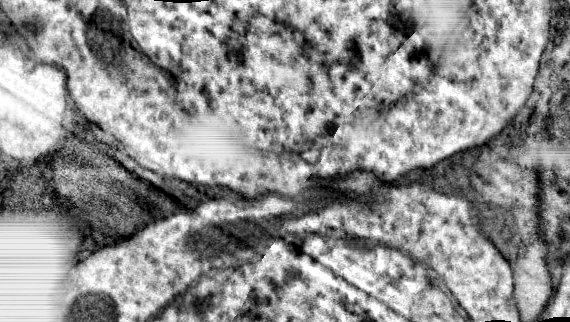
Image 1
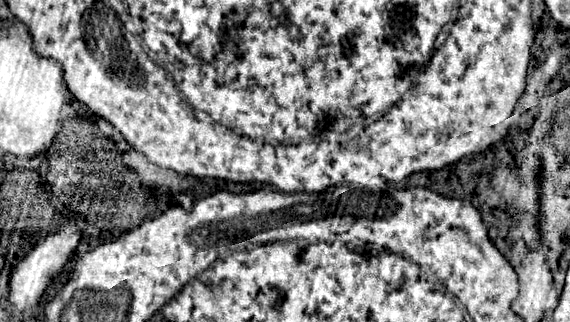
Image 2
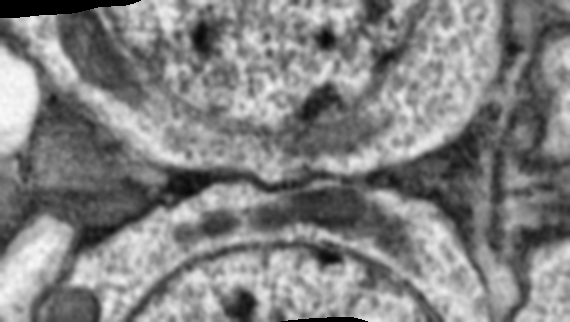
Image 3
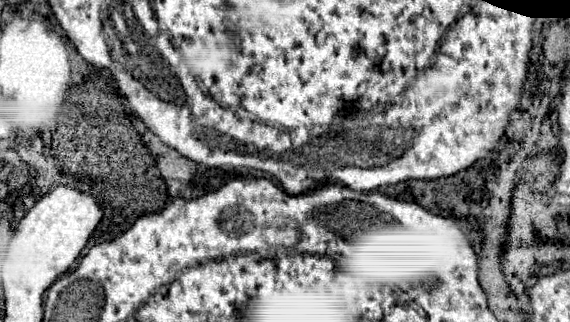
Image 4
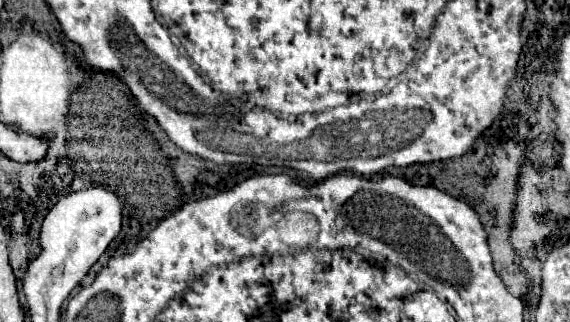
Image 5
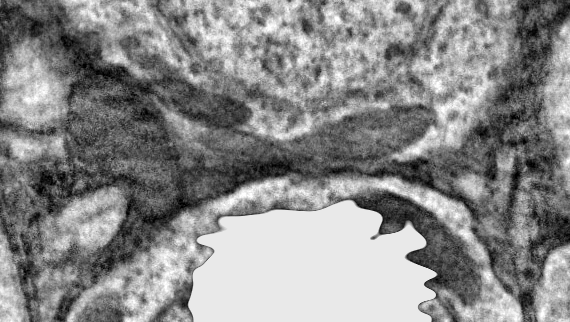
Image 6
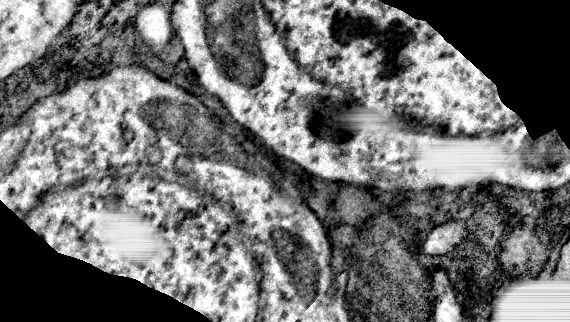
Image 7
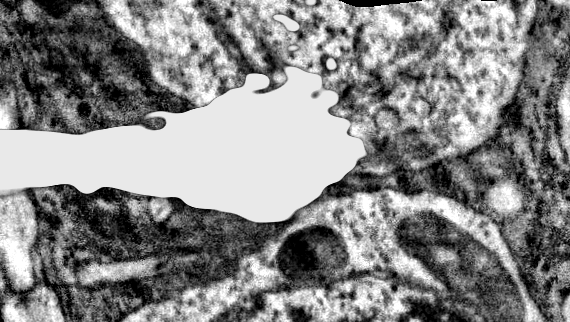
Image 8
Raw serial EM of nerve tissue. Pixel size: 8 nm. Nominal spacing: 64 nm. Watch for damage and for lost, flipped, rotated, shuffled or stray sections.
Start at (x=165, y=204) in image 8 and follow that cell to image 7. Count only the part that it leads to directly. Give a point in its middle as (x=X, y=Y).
(x=442, y=240)

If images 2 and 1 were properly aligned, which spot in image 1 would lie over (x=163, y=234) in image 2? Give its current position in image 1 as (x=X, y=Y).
(x=167, y=240)

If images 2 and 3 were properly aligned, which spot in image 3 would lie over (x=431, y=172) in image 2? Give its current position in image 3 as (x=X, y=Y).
(x=393, y=173)

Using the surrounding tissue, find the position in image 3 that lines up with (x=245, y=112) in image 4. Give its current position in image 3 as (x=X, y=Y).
(x=218, y=111)

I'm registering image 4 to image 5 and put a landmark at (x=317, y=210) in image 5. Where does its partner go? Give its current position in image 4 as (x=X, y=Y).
(x=305, y=217)

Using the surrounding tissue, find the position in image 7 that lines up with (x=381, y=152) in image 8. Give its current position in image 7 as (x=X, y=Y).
(x=210, y=144)

